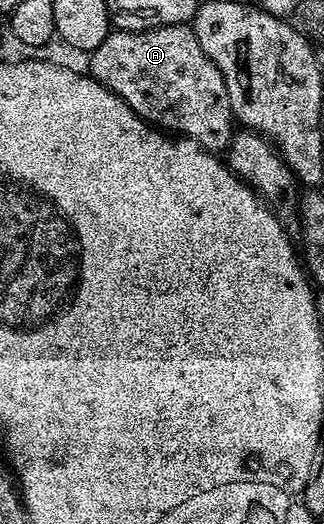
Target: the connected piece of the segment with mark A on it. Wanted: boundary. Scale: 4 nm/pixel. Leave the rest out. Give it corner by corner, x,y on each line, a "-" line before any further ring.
191,25
183,26
159,26
153,30
117,30
113,29
106,36
106,40
102,40
102,44
98,44
98,48
94,48
87,55
88,67
87,73
96,81
101,82
109,90
113,90
124,103
133,110
139,118
143,118
145,122
165,131
171,132
176,136
183,136
185,139
196,142
204,150
213,152
224,152
228,149
228,143
231,142
234,133
234,119
232,109
230,108
230,96
226,92
226,80
222,80
222,72
216,67
216,62
210,60
210,56
206,56
206,52
202,52
202,44
198,44
196,33
192,30

